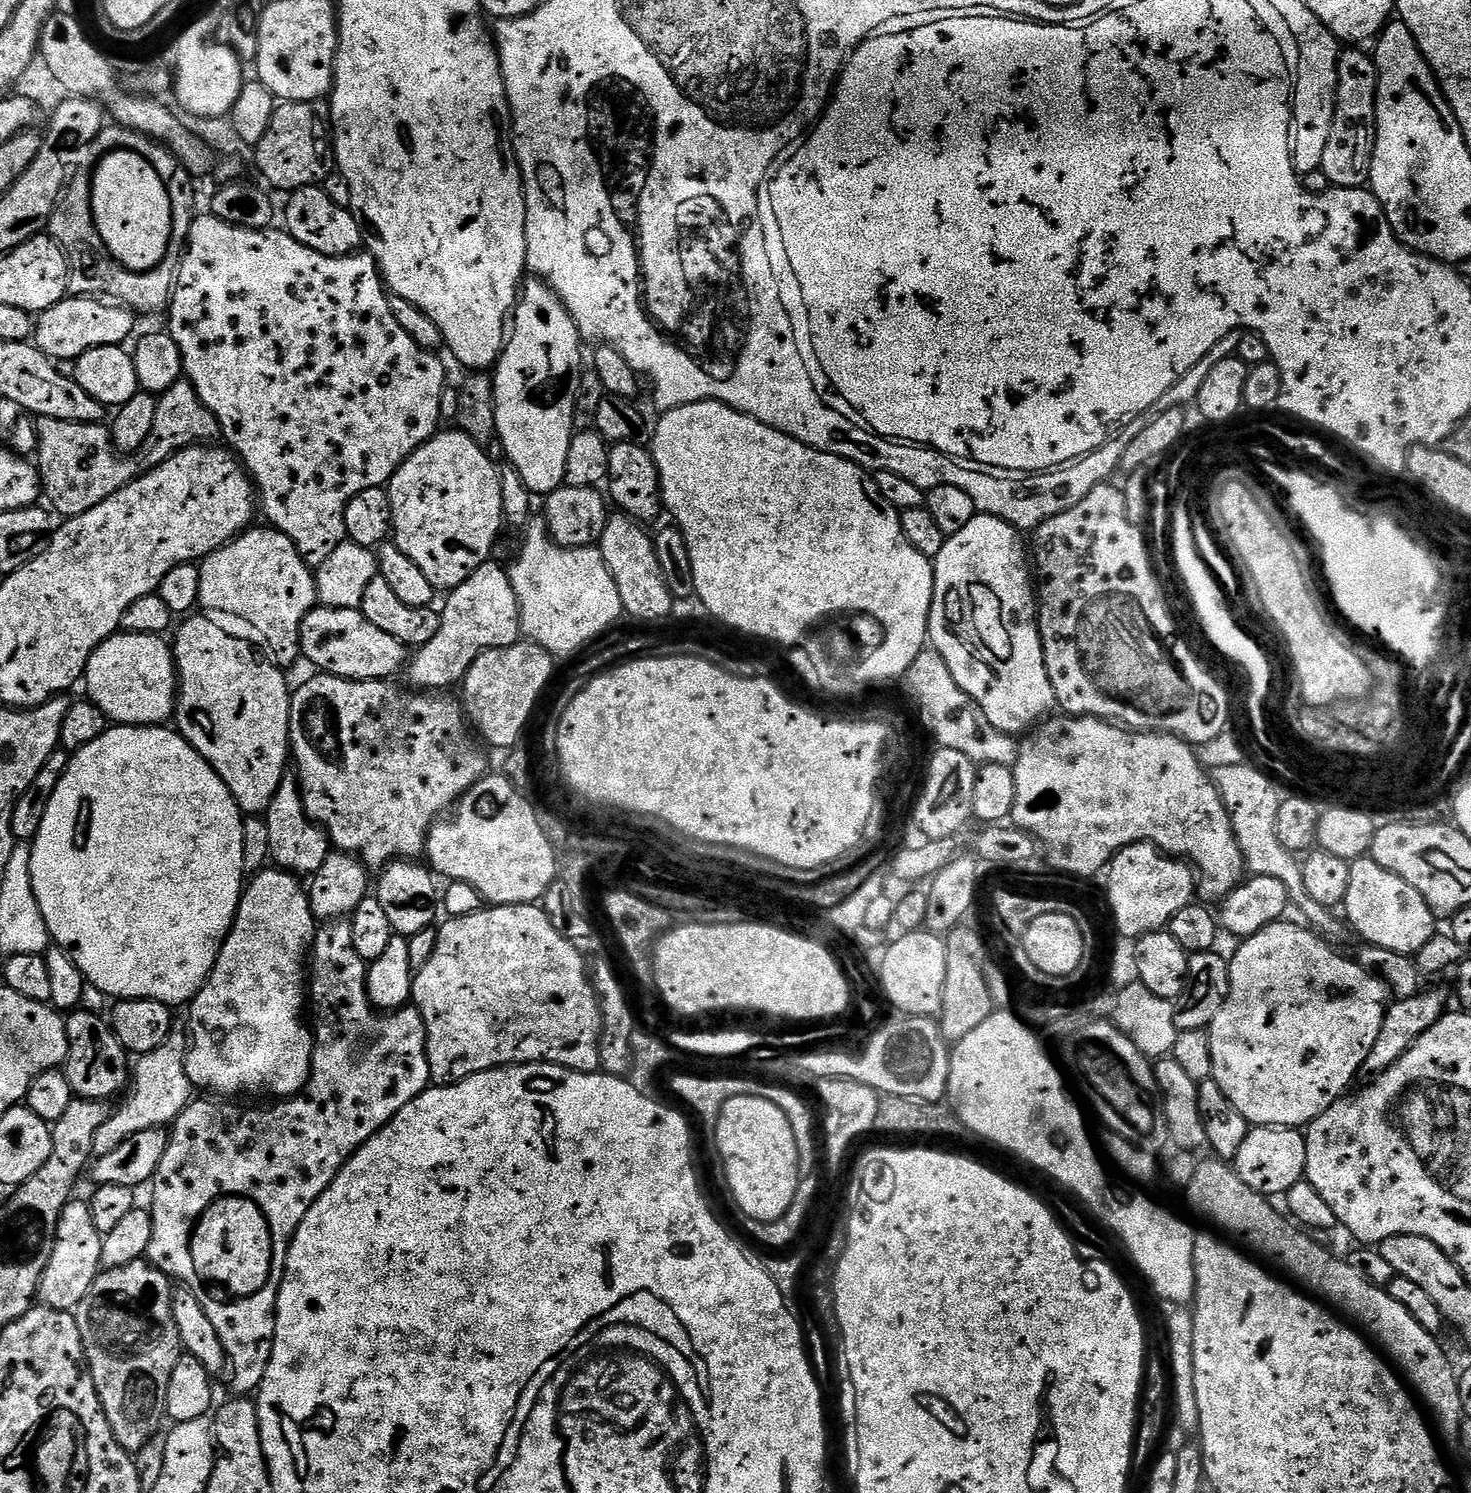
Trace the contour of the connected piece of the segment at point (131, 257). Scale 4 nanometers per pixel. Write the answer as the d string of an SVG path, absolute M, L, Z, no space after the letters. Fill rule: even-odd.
M111 152L92 173L92 216L110 254L132 272L149 272L168 249L172 237L172 203L165 177L138 152Z

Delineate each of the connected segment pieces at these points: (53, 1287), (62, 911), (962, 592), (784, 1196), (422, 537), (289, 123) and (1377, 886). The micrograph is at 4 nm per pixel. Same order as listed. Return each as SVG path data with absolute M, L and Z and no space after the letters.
M73 1198L62 1210L58 1218L58 1230L54 1250L50 1254L50 1262L46 1262L46 1270L40 1279L38 1300L43 1307L57 1308L63 1312L72 1312L86 1298L90 1286L102 1271L103 1235L94 1226L94 1218L90 1214L88 1204Z
M135 724L109 726L102 735L94 738L94 742L90 742L90 746L82 746L82 750L71 753L66 770L46 806L46 814L42 814L42 826L38 826L38 834L30 841L32 846L30 878L34 882L34 898L38 898L42 918L46 918L51 943L68 953L69 958L78 966L78 970L82 970L85 981L91 987L93 984L98 991L105 992L106 995L112 996L111 998L116 1000L157 1000L169 1006L177 1006L176 1004L187 1005L202 990L202 986L208 980L208 975L214 970L216 959L224 945L224 939L227 938L228 931L231 930L232 923L236 920L236 914L240 911L240 893L246 887L246 873L242 862L242 834L244 833L245 817L242 815L240 807L234 802L226 782L222 782L222 778L218 778L218 774L208 765L206 758L202 758L202 754L198 754L198 750L194 750L194 746L190 746L190 742L185 740L179 731L169 728L168 726L137 726Z
M977 514L962 526L962 530L947 537L942 554L938 554L934 561L934 598L928 619L931 647L942 654L946 666L950 666L954 682L982 706L982 714L990 718L999 732L1009 734L1027 733L1041 723L1047 708L1057 707L1040 641L1038 601L1030 571L1030 556L1020 536L1021 533L1002 518Z
M739 1096L730 1098L722 1106L719 1118L714 1125L716 1140L720 1143L720 1156L724 1159L724 1176L728 1179L728 1188L741 1208L743 1215L760 1223L774 1223L781 1219L794 1202L794 1196L801 1182L800 1163L798 1162L798 1142L790 1122L774 1102L757 1096Z
M459 430L452 432L437 431L431 440L427 440L414 455L401 464L392 475L386 487L392 507L392 530L394 543L426 574L437 590L451 590L466 582L478 566L489 563L492 547L496 544L496 535L500 524L505 523L502 510L502 486L500 472L492 465L485 449L474 438Z
M323 99L294 100L284 102L277 107L270 122L270 130L254 146L254 163L260 167L260 172L276 188L281 188L284 194L291 194L297 188L311 188L323 185L324 179L334 170L334 141L330 127L330 108Z
M1371 855L1357 856L1351 861L1350 890L1346 890L1342 912L1348 915L1348 920L1352 923L1353 930L1360 935L1361 941L1374 946L1382 946L1386 950L1394 950L1403 956L1412 956L1420 952L1422 946L1426 946L1426 942L1430 942L1430 938L1437 935L1438 932L1437 917L1434 915L1432 907L1426 902L1426 898L1422 898L1422 894L1418 894L1418 890L1414 890L1414 886L1410 886L1410 882L1406 882L1402 878L1398 878L1398 874L1390 874L1390 870L1378 866L1378 862L1374 862Z

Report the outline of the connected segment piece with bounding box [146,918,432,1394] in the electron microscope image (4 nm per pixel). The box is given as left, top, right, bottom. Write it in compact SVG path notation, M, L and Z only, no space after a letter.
M336 918L317 927L310 945L310 1012L316 1015L316 1028L314 1024L312 1072L308 1083L295 1096L273 1103L276 1105L269 1112L260 1108L239 1108L236 1102L215 1104L212 1098L193 1099L171 1125L165 1154L150 1181L152 1233L146 1259L158 1271L166 1273L191 1292L194 1290L194 1230L202 1214L212 1204L226 1198L250 1200L262 1214L262 1236L276 1256L270 1286L256 1292L256 1298L242 1304L202 1306L202 1310L206 1310L206 1318L210 1318L214 1330L218 1330L218 1338L222 1338L230 1376L232 1372L232 1388L236 1391L233 1393L236 1394L255 1393L266 1374L276 1337L276 1299L288 1261L288 1247L292 1245L302 1218L306 1218L310 1206L314 1206L316 1199L334 1182L337 1172L347 1160L371 1136L378 1134L378 1130L386 1127L402 1106L418 1098L432 1080L422 1014L415 1006L397 1008L387 1014L377 1011L362 979L365 964L358 950L354 950L352 925L347 919Z

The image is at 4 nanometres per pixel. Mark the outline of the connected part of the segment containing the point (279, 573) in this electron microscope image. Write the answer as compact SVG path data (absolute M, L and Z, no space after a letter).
M271 526L264 528L249 527L240 533L235 540L224 544L204 557L199 565L200 595L199 607L212 612L225 612L228 616L237 616L240 620L257 620L260 623L260 636L268 643L271 659L277 665L292 664L301 659L300 627L306 614L317 607L316 577L313 569L301 556L300 551L286 538L286 534L277 532Z

